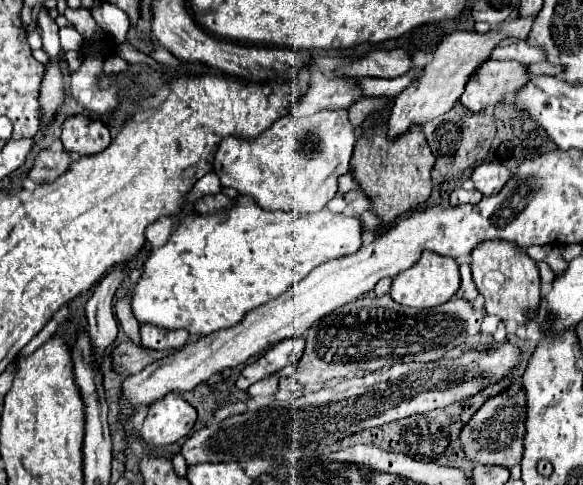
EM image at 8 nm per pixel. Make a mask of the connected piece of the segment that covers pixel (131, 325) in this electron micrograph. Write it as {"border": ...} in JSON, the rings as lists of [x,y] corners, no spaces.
{"border":[[[124,296],[122,300],[116,302],[116,318],[122,326],[122,330],[126,332],[126,336],[130,340],[140,340],[140,326],[132,314],[132,306],[130,306],[130,296]]]}

